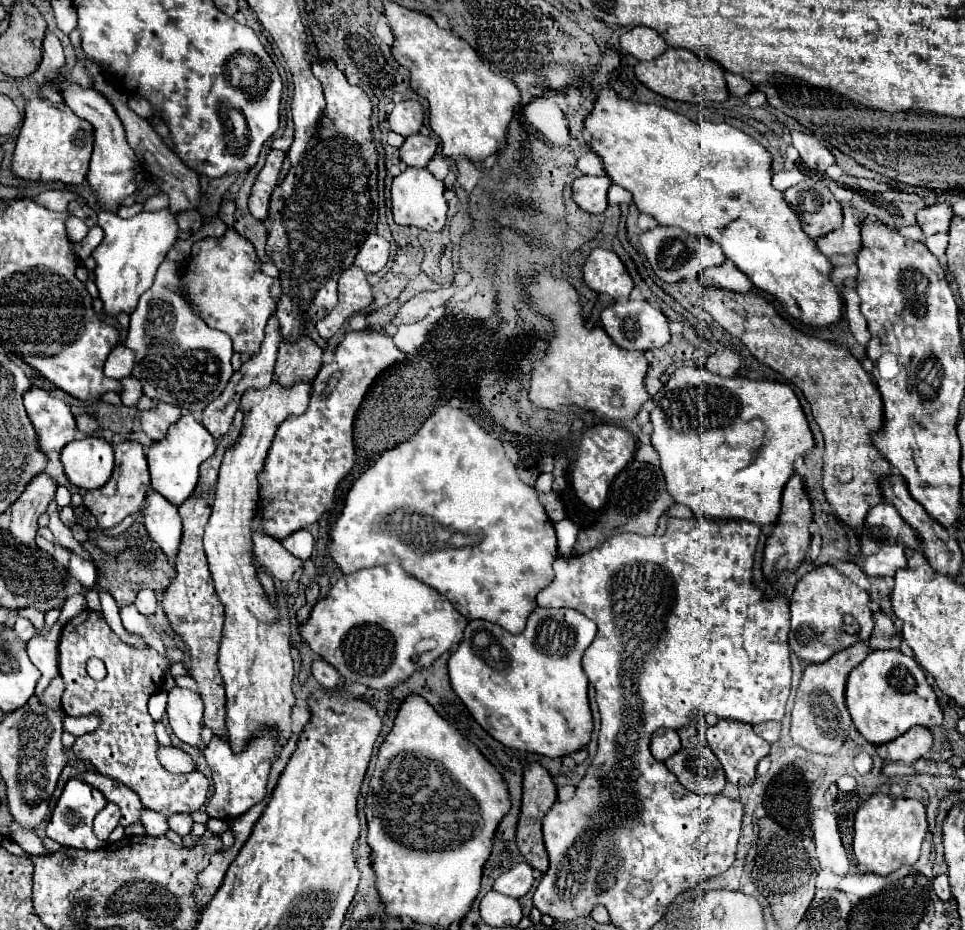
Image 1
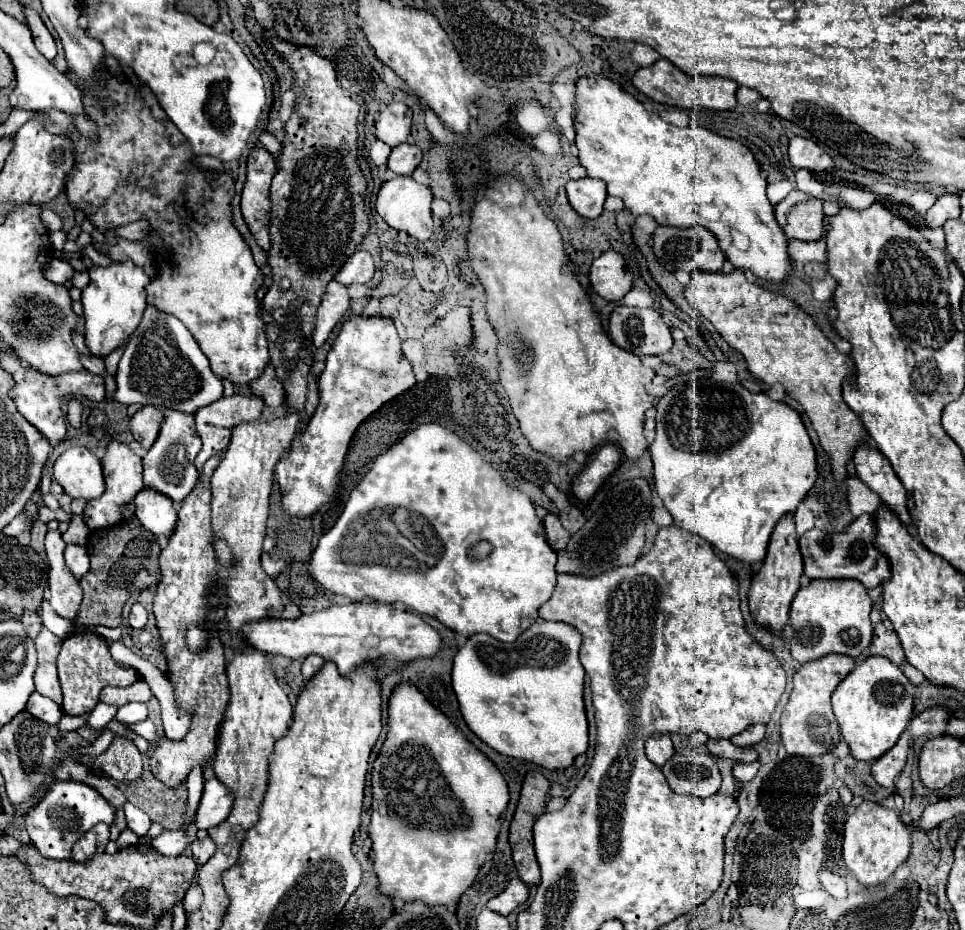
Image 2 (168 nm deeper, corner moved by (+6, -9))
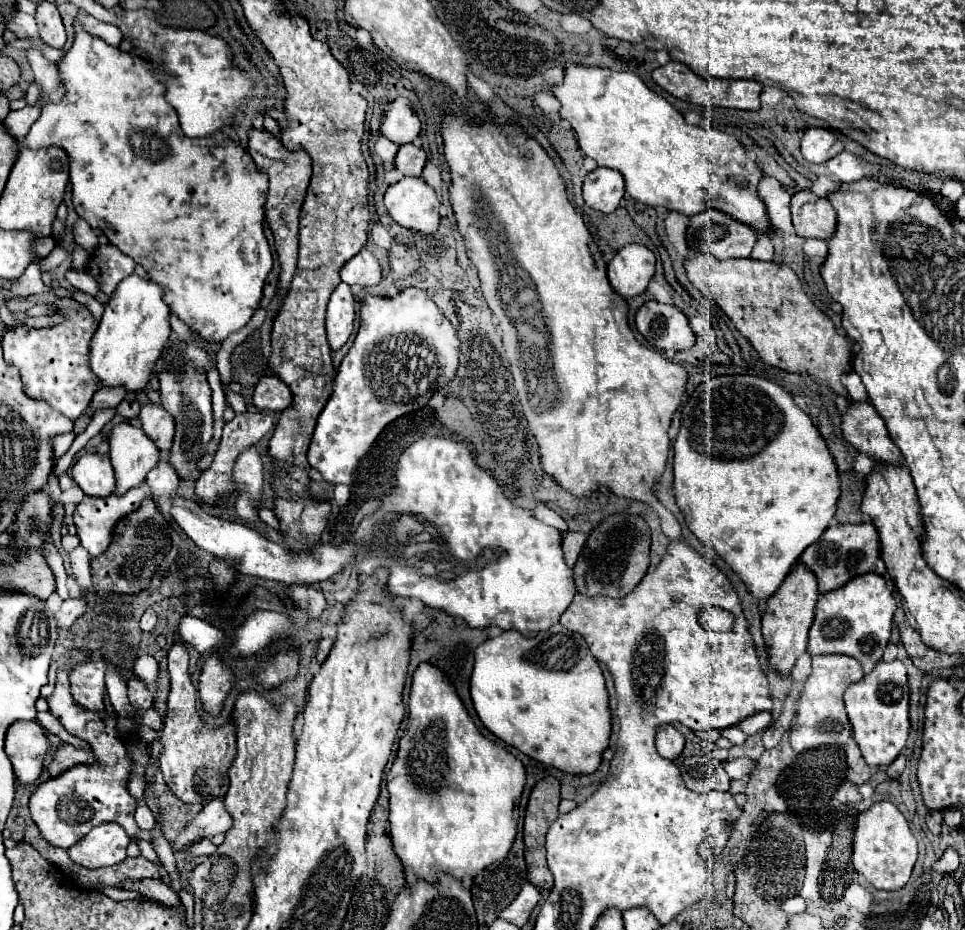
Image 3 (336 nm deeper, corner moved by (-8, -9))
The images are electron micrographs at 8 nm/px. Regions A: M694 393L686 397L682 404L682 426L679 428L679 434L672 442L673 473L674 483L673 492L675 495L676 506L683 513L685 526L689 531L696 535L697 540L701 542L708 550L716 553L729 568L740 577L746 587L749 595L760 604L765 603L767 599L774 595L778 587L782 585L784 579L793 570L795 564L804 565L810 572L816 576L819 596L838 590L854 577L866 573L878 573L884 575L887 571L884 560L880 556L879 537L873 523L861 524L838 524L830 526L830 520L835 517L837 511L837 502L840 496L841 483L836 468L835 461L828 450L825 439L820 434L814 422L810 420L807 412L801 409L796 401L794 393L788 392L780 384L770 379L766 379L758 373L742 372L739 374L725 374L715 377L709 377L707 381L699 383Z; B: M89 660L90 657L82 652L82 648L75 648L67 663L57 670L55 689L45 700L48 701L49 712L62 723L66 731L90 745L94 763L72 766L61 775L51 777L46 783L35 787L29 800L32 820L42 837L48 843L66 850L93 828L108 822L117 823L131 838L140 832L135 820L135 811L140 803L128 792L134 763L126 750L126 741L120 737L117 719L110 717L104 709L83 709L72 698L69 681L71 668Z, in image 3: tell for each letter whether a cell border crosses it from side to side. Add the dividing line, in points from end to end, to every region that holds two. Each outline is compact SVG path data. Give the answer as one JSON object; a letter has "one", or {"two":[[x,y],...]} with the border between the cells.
{"A":{"two":[[831,526],[799,555],[797,563]]},"B":"one"}

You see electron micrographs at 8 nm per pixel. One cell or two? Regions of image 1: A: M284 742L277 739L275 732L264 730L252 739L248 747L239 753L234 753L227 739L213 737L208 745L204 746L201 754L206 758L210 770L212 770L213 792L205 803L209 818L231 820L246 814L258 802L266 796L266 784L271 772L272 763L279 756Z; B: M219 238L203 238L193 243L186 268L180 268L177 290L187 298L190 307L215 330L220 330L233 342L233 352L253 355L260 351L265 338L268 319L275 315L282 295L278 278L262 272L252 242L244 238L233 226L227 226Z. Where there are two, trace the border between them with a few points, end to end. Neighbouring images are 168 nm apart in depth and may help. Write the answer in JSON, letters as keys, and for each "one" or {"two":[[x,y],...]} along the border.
{"A":"one","B":"one"}

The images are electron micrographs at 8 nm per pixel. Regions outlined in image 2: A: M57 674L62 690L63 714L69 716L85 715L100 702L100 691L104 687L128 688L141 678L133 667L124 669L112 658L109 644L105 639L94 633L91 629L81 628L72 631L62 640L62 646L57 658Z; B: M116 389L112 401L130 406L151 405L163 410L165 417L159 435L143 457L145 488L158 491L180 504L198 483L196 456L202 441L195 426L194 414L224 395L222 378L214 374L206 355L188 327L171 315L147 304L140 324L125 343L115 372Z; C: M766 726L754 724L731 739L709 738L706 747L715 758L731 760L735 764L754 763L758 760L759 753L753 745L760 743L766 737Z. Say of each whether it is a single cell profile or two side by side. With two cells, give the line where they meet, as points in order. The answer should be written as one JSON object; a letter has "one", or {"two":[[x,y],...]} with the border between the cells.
{"A":"one","B":{"two":[[163,410],[165,408],[174,408],[193,414]]},"C":{"two":[[729,740],[739,746],[752,747]]}}

